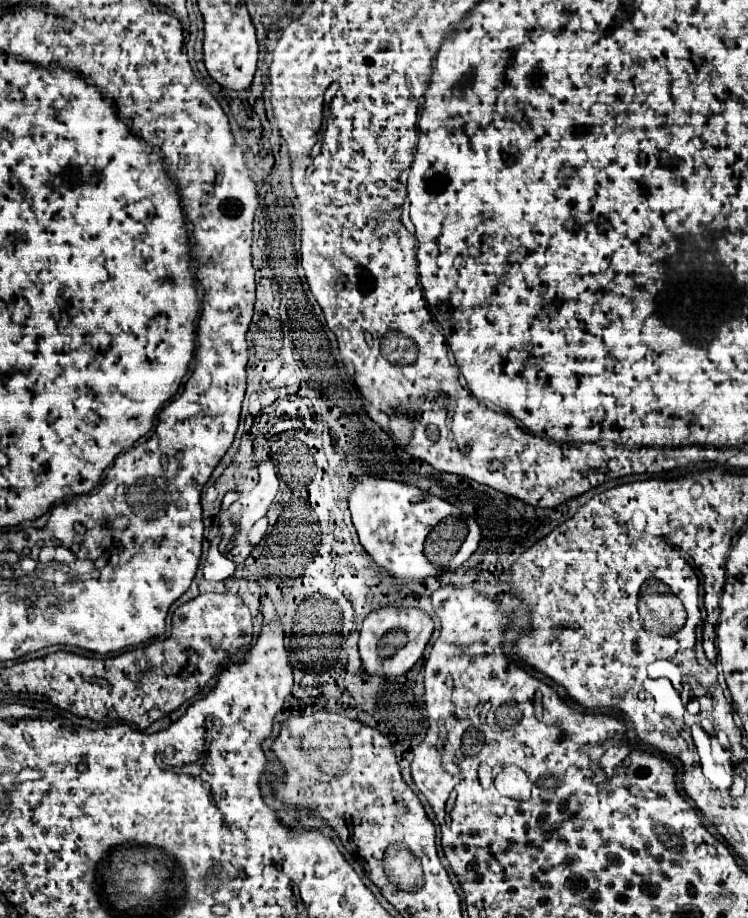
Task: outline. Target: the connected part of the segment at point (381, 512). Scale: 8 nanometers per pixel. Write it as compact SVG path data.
M359 475L355 477L355 485L349 493L349 509L361 545L373 557L373 561L385 567L395 579L425 579L443 573L443 569L435 569L435 565L423 557L423 541L443 517L459 513L459 507L431 493L423 493L413 485Z

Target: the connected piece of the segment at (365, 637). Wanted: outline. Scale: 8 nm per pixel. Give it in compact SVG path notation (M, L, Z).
M381 607L363 619L359 637L359 653L369 675L397 677L407 673L421 657L433 633L433 619L429 613L415 607Z

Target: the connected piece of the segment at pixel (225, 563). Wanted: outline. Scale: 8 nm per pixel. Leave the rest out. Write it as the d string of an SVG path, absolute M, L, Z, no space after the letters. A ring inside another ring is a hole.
M211 541L209 555L203 565L203 575L207 581L225 581L225 579L233 577L235 567L237 567L233 561L229 561L225 555L219 553L217 545L219 545L219 541Z

